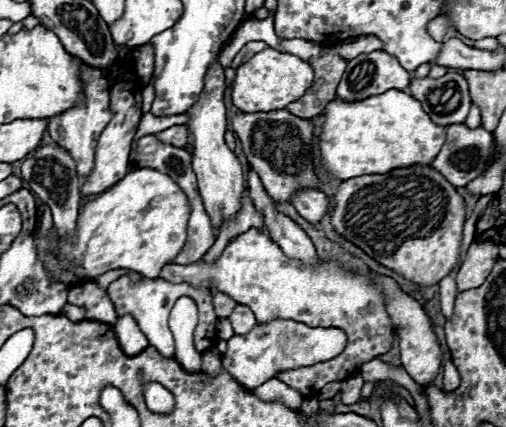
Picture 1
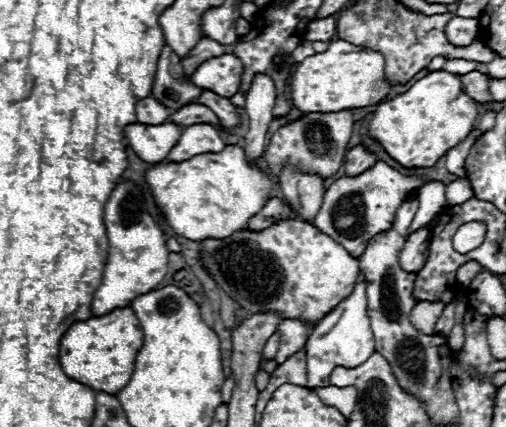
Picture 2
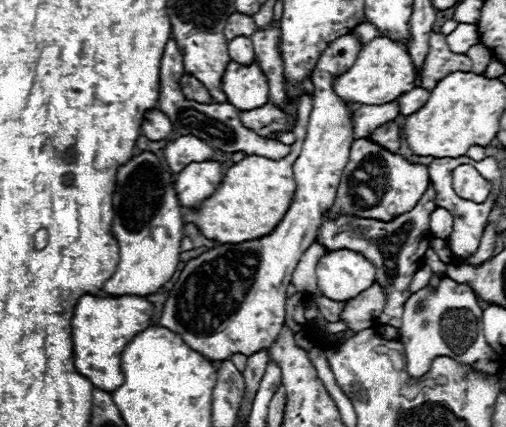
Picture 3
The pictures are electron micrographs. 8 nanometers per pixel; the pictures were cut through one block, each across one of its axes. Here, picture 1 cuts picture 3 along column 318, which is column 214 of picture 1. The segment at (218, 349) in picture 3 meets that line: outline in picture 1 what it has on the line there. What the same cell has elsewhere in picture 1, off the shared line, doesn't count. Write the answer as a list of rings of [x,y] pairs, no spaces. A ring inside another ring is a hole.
[[[216,58],[212,62],[212,66],[208,68],[206,78],[204,78],[204,92],[186,110],[188,122],[184,124],[188,128],[186,150],[192,154],[192,168],[198,176],[198,190],[200,190],[200,196],[204,200],[204,208],[206,208],[210,220],[212,220],[214,230],[218,230],[222,226],[222,222],[234,218],[234,214],[240,208],[240,196],[244,192],[242,164],[224,142],[224,132],[226,132],[224,90],[226,90],[224,68],[222,68],[220,60]]]

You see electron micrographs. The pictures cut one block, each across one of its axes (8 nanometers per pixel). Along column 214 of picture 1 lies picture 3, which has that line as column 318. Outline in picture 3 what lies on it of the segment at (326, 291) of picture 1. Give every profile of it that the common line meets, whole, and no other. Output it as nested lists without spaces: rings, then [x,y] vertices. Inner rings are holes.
[[[332,250],[318,260],[316,280],[320,294],[346,302],[374,284],[376,270],[364,256],[352,250]]]

